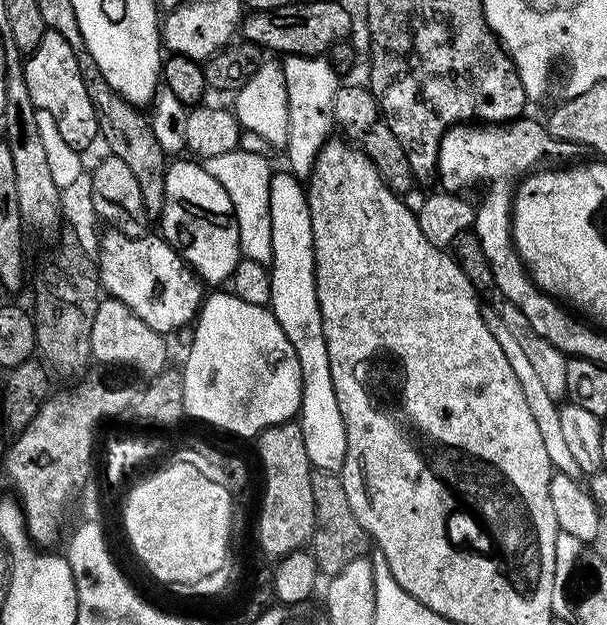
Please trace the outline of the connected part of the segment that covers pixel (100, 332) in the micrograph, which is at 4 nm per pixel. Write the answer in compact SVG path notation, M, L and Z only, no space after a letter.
M101 297L98 312L94 312L94 328L90 328L90 348L93 359L104 366L129 366L140 374L155 376L169 365L165 335L154 332L143 320L138 320L126 304L117 298Z

